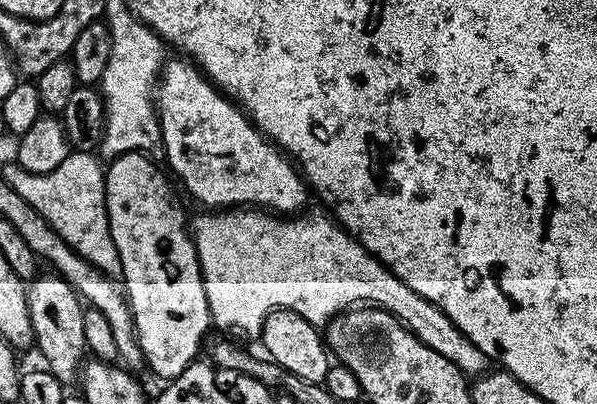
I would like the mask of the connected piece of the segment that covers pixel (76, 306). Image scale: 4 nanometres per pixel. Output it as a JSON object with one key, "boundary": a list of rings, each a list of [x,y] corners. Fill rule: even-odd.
{"boundary":[[[55,273],[47,274],[41,274],[39,277],[31,280],[26,287],[34,347],[35,350],[40,350],[40,355],[44,358],[43,366],[46,370],[54,373],[54,377],[58,377],[60,383],[71,385],[71,383],[75,384],[79,380],[81,370],[86,362],[86,352],[88,351],[86,329],[84,328],[84,312],[86,307],[80,296],[76,294],[76,289],[67,281],[61,279]]]}

